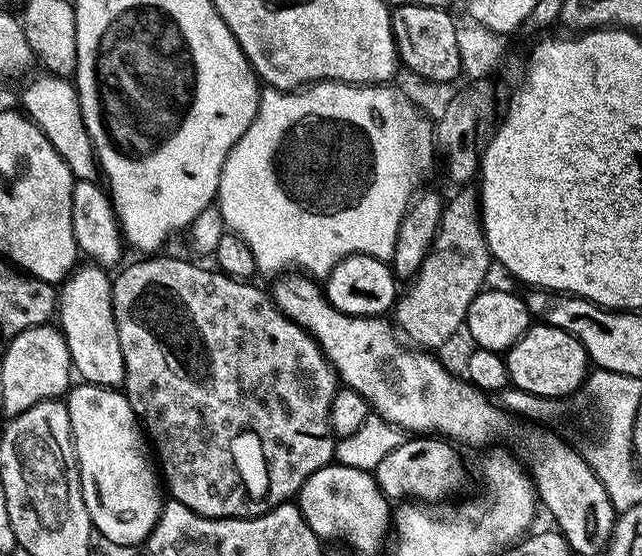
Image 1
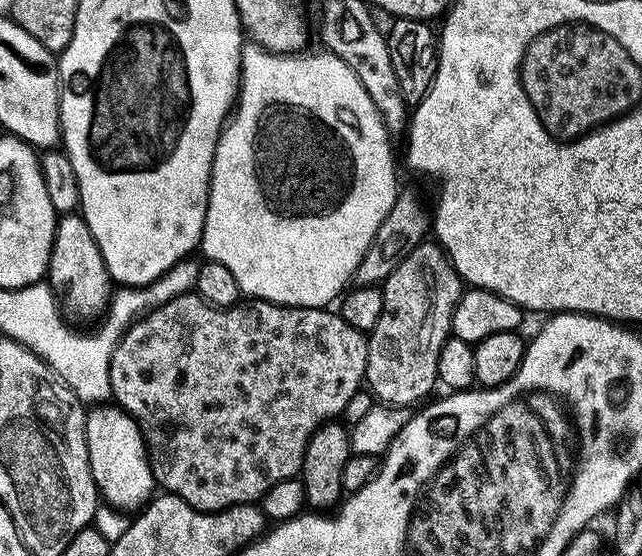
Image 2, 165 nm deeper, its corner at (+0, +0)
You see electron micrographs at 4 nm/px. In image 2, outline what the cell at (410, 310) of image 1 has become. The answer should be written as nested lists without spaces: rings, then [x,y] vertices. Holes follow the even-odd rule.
[[[423,242],[401,258],[397,268],[382,283],[382,291],[382,314],[367,333],[366,388],[381,405],[408,410],[411,404],[419,405],[425,398],[431,397],[432,387],[437,387],[438,354],[442,354],[442,346],[452,335],[454,310],[460,295],[466,291],[466,285],[439,243]]]

